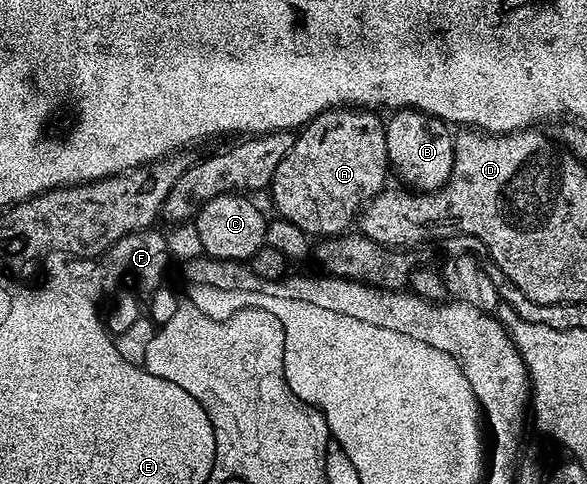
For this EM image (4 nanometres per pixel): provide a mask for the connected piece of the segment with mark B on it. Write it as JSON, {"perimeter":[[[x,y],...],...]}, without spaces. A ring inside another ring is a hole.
{"perimeter":[[[403,107],[386,119],[386,154],[388,165],[417,192],[431,193],[447,185],[455,159],[454,135],[450,127],[439,118],[422,113],[414,107]]]}

